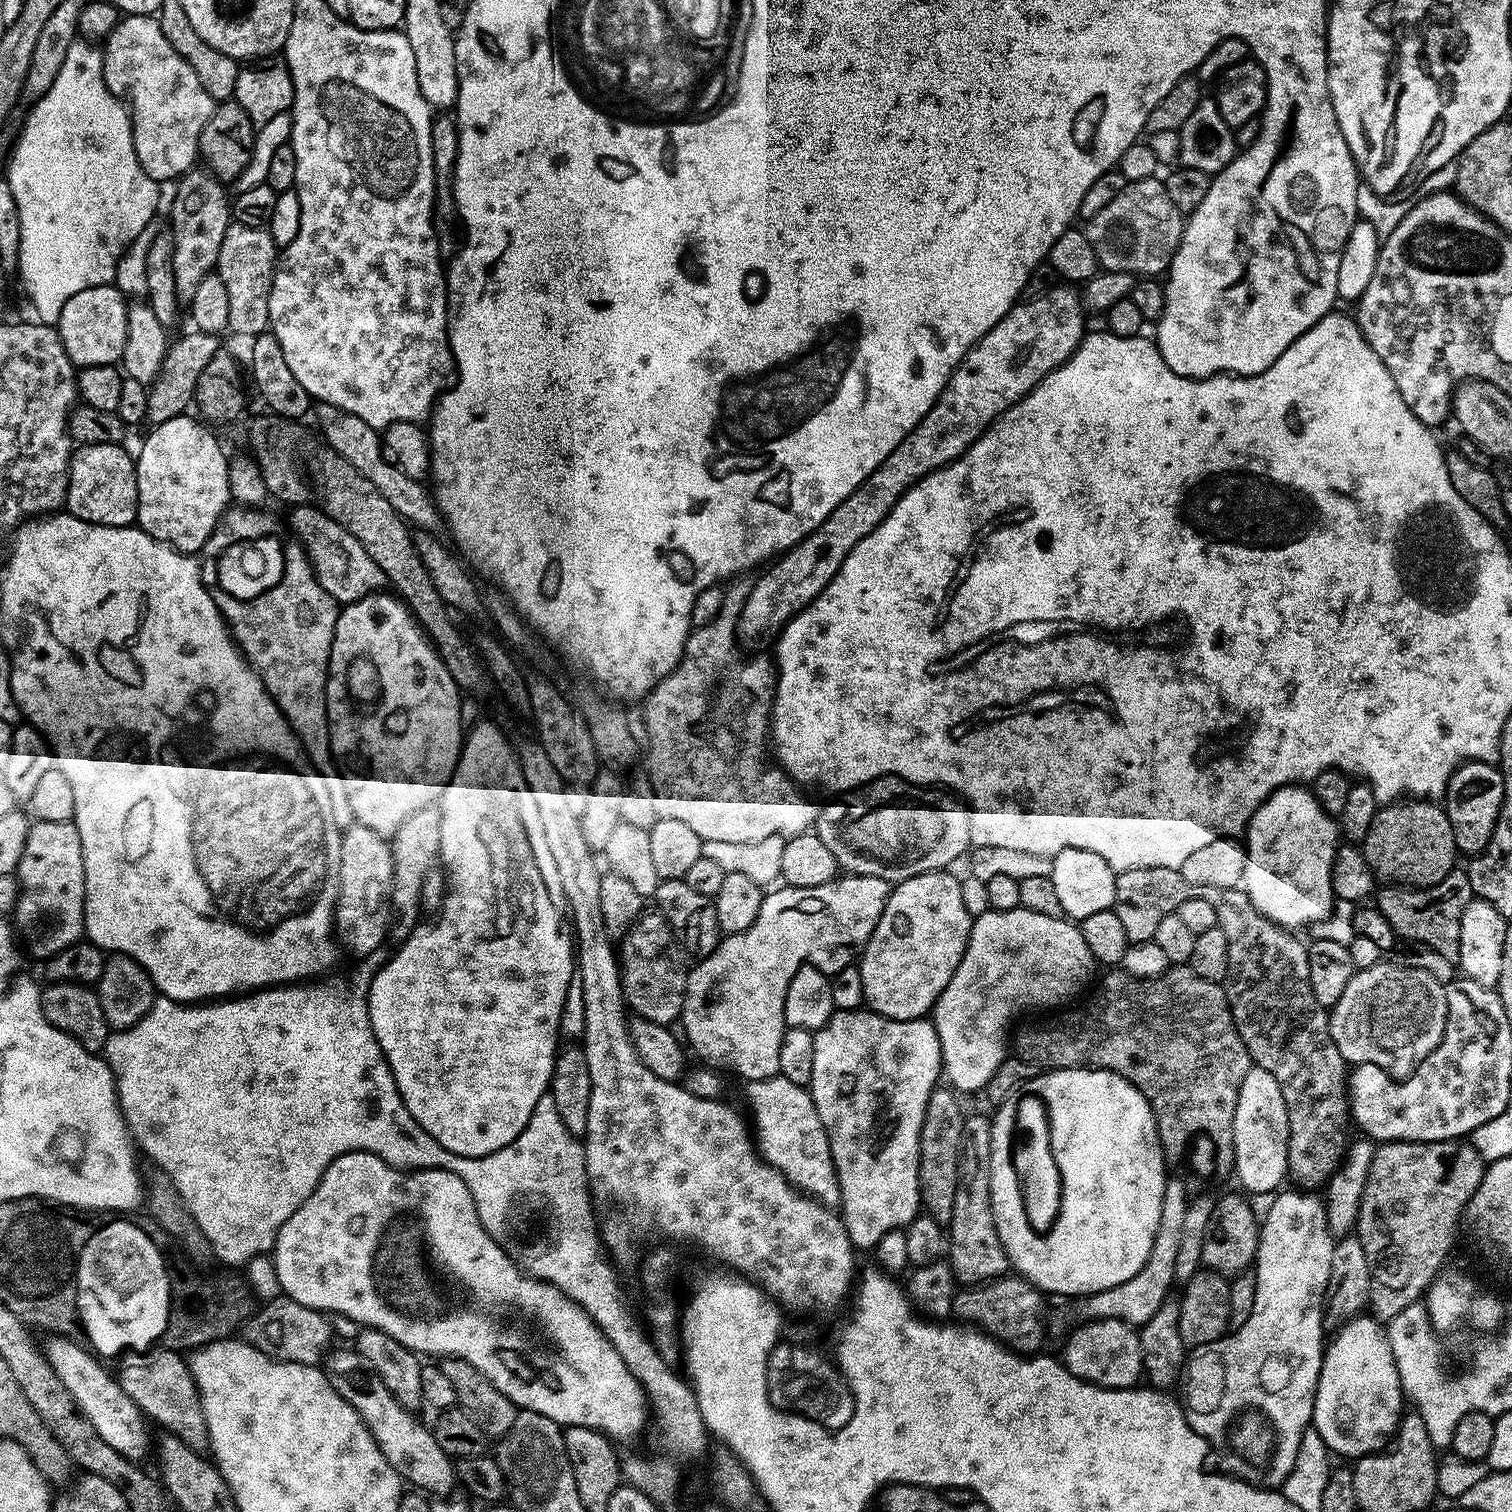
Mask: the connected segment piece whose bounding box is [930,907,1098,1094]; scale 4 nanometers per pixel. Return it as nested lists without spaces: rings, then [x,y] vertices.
[[[1018,907],[1005,912],[989,910],[975,917],[966,950],[930,1013],[938,1034],[942,1072],[946,1080],[948,1076],[947,1083],[960,1094],[983,1090],[990,1078],[994,1078],[994,1070],[998,1070],[1006,1058],[1016,1015],[1027,1008],[1056,1010],[1075,1001],[1085,991],[1088,972],[1095,968],[1098,968],[1098,962],[1090,954],[1086,938],[1082,938],[1079,927],[1064,916],[1051,916],[1045,912],[1034,914],[1034,910]]]

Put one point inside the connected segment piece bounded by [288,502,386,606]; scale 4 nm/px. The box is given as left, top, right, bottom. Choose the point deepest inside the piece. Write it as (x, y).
(342, 567)

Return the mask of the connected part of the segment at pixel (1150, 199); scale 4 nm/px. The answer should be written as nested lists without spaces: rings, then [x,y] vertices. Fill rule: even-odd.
[[[1149,178],[1142,182],[1117,184],[1114,194],[1098,206],[1096,213],[1083,225],[1083,232],[1094,246],[1101,269],[1106,272],[1131,272],[1136,278],[1156,278],[1169,271],[1174,254],[1180,245],[1184,233],[1185,217],[1166,198],[1163,183],[1159,179]]]

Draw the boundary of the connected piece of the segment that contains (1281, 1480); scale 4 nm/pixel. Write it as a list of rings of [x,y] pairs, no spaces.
[[[1304,1190],[1292,1191],[1296,1192],[1281,1191],[1277,1195],[1260,1225],[1254,1265],[1254,1310],[1250,1318],[1246,1318],[1246,1326],[1191,1349],[1182,1373],[1185,1421],[1199,1439],[1208,1444],[1214,1460],[1216,1456],[1215,1467],[1237,1480],[1273,1490],[1283,1489],[1290,1470],[1294,1468],[1294,1458],[1298,1458],[1302,1434],[1312,1423],[1320,1364],[1324,1361],[1326,1347],[1324,1297],[1328,1295],[1334,1243],[1328,1230],[1324,1200]]]

